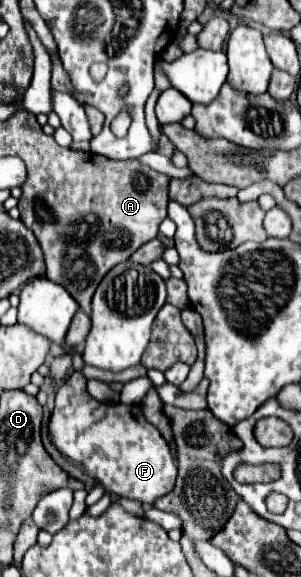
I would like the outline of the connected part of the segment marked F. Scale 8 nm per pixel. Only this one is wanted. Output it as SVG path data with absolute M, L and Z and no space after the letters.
M73 372L63 386L59 386L49 420L53 446L67 460L79 464L85 476L97 480L105 492L113 496L149 506L155 498L161 498L161 494L171 492L177 478L177 464L161 432L145 420L139 406L97 402L87 394L85 382L81 372Z

